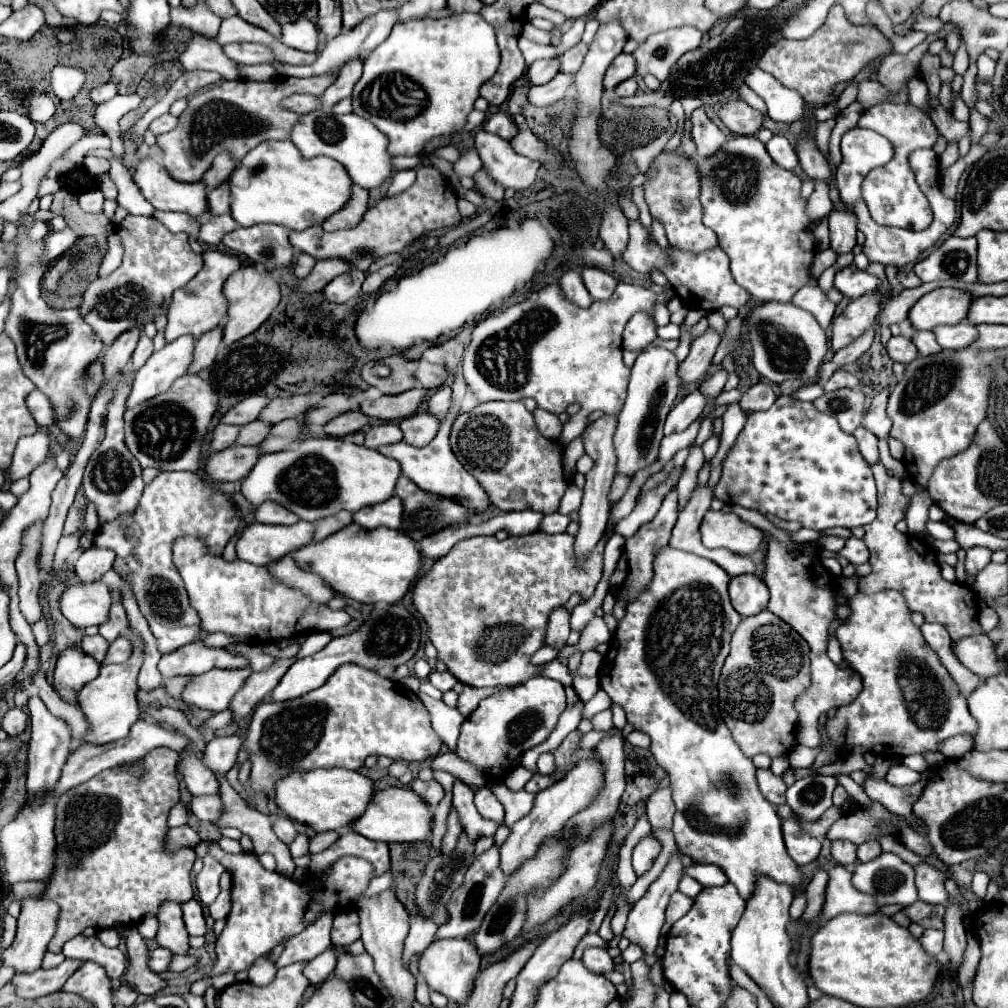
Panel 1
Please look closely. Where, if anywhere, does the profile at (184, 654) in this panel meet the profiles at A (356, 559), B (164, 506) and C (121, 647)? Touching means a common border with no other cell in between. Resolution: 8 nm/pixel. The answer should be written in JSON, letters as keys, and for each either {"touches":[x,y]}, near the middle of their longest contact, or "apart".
{"A":"apart","B":{"touches":[179,647]},"C":"apart"}

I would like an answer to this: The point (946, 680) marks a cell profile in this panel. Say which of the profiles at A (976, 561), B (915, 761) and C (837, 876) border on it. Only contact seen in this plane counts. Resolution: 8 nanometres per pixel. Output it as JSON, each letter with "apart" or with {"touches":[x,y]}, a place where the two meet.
{"A":"apart","B":{"touches":[912,754]},"C":"apart"}

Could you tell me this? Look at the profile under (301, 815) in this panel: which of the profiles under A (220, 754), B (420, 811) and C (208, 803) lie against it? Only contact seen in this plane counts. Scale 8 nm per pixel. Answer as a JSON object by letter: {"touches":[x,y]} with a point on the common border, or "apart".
{"A":"apart","B":{"touches":[364,810]},"C":"apart"}

